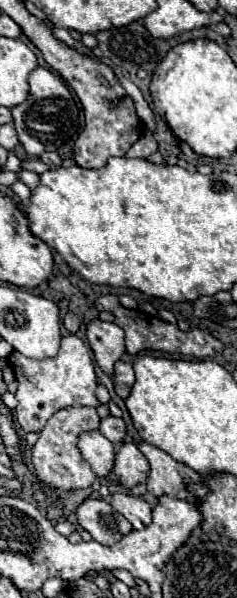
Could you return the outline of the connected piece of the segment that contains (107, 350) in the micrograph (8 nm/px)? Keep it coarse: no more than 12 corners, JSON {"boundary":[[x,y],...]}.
{"boundary":[[95,318],[87,340],[107,376],[125,352],[123,330]]}

